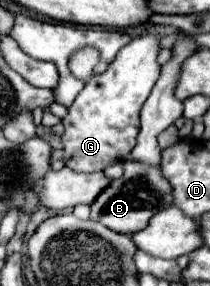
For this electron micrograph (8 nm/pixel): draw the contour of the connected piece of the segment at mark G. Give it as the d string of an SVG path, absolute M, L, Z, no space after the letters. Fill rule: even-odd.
M142 35L122 47L110 67L94 75L70 105L64 123L64 163L74 171L92 173L126 159L138 135L138 117L154 83L160 77L160 35Z

